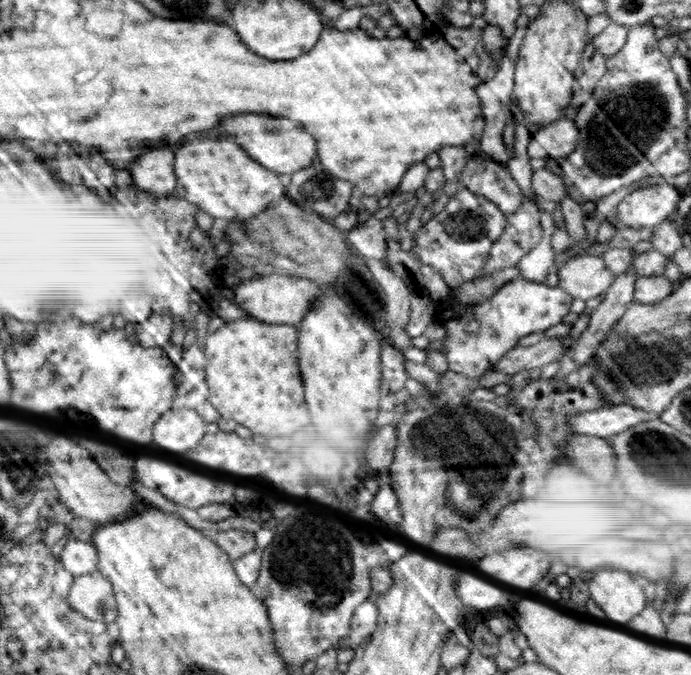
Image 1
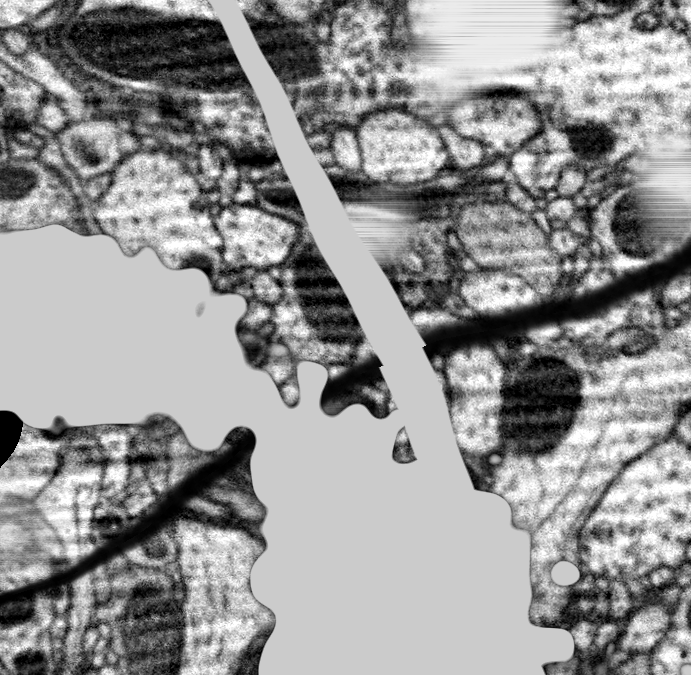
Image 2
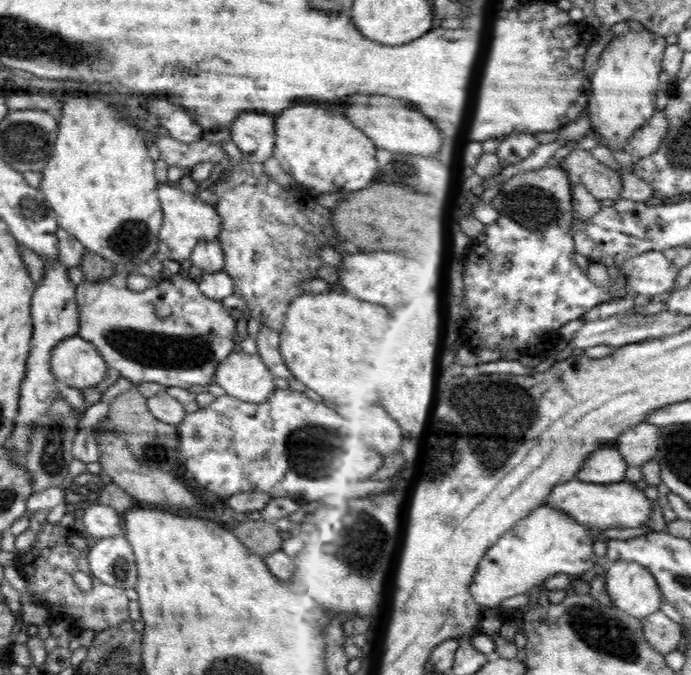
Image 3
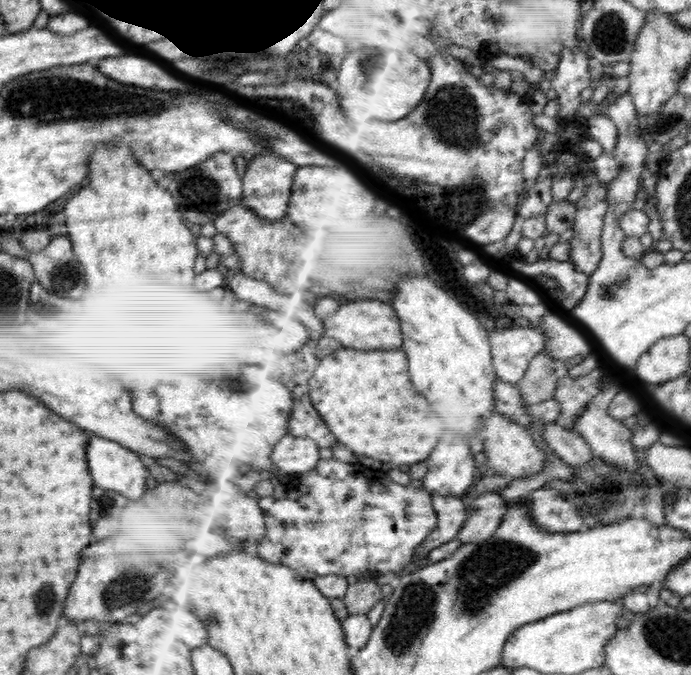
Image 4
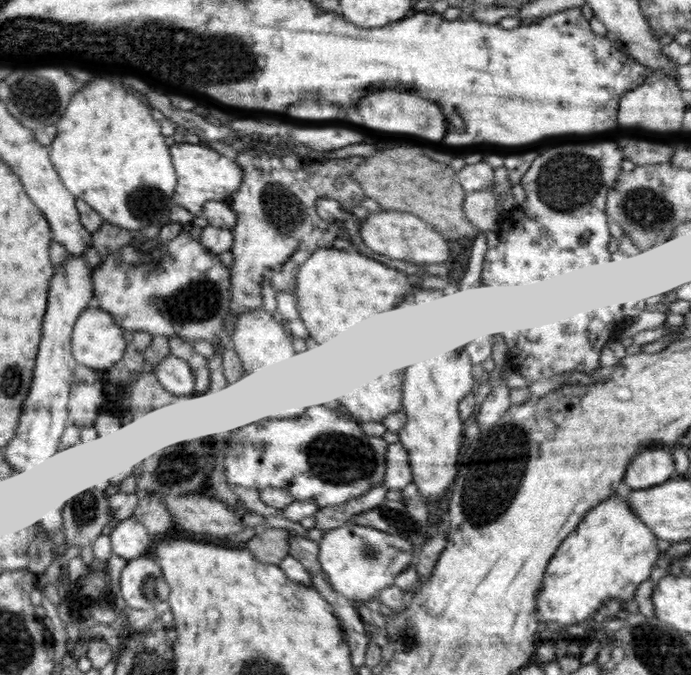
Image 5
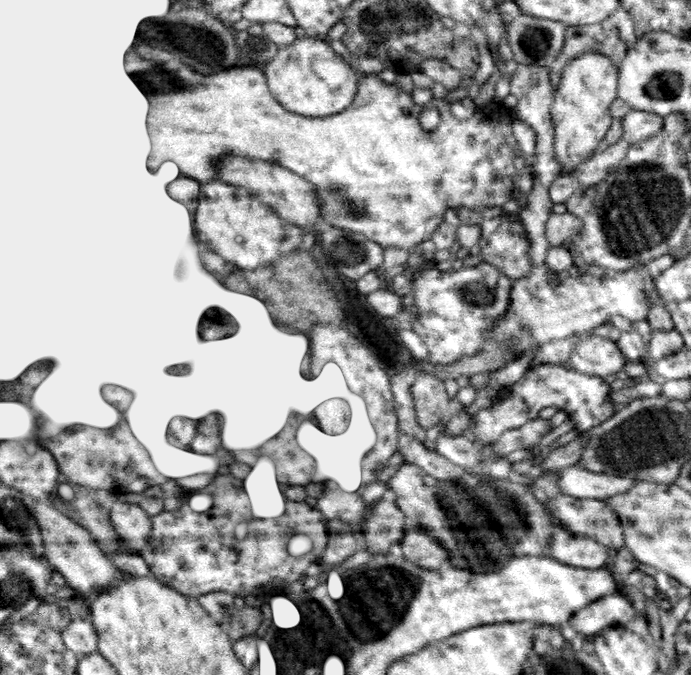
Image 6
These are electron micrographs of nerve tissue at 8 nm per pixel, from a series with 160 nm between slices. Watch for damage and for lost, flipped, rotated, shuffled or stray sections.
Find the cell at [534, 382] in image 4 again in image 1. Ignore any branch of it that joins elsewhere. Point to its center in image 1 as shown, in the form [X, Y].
[398, 311]

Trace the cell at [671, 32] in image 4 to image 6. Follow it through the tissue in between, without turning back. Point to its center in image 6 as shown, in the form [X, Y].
[580, 115]

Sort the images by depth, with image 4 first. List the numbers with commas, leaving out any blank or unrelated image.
4, 6, 1, 3, 5, 2

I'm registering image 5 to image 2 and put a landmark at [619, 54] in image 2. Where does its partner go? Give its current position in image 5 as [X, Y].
[554, 62]

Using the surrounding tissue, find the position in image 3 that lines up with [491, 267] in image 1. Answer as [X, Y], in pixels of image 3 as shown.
[542, 250]

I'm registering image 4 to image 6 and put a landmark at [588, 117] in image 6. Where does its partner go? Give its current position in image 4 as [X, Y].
[666, 107]

